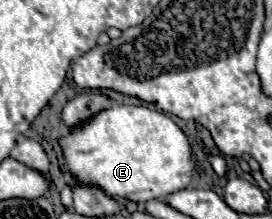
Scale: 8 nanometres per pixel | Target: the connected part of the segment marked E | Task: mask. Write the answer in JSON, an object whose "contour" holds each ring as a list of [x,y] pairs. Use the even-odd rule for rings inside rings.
{"contour":[[[110,106],[108,110],[102,110],[100,114],[96,114],[96,118],[92,118],[92,122],[82,122],[80,126],[72,126],[60,140],[60,148],[62,148],[62,156],[64,156],[64,172],[70,174],[80,186],[100,186],[100,190],[104,190],[108,196],[112,198],[128,198],[132,202],[148,202],[148,200],[164,200],[164,196],[174,194],[178,190],[188,188],[194,182],[194,172],[196,172],[196,162],[194,162],[194,154],[192,148],[188,144],[188,138],[182,134],[182,130],[160,110],[150,110],[146,106]]]}

